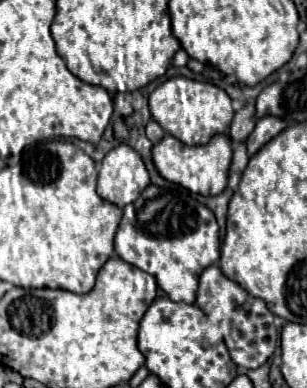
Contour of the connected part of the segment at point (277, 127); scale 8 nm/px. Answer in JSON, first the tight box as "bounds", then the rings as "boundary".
{"bounds":[246,116,286,156],"boundary":[[[266,116],[266,118],[260,118],[256,122],[256,128],[254,132],[248,136],[246,140],[246,148],[248,148],[248,156],[254,156],[268,140],[272,140],[276,134],[280,134],[282,130],[286,128],[286,122],[280,120],[280,118],[274,118],[274,116]]]}

